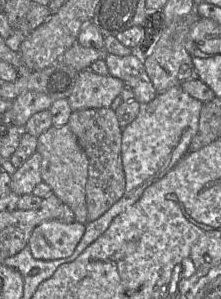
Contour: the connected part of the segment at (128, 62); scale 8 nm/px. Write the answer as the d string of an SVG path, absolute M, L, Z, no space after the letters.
M108 53L105 62L109 74L129 85L139 103L151 102L158 94L144 68L143 59L136 53L118 56Z

